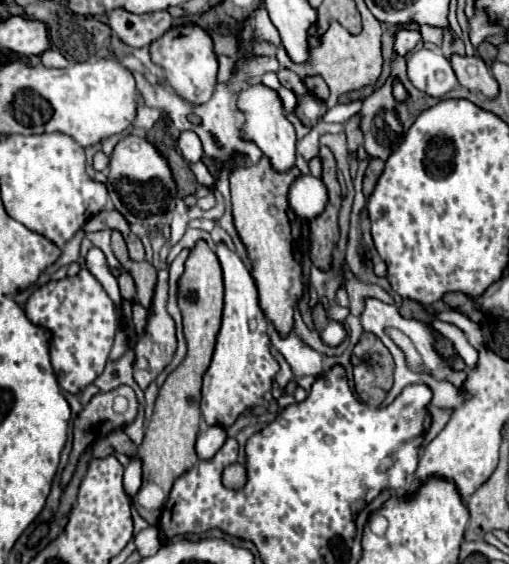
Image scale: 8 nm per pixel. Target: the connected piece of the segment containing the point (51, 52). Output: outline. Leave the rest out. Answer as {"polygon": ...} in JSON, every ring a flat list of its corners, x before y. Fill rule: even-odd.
{"polygon":[[47,49,43,55,41,55,41,63,45,67,67,67,67,59,63,59,63,55,57,51,57,49]]}

